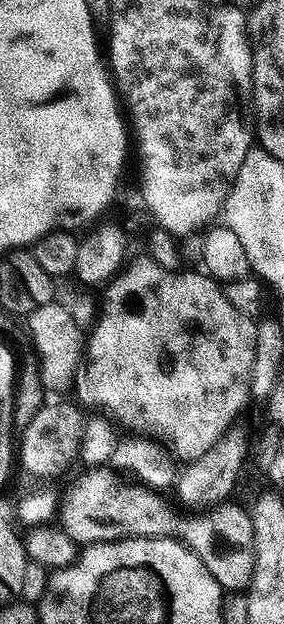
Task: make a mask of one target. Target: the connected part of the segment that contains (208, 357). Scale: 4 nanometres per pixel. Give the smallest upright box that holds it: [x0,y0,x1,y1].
[77,257,257,461]

